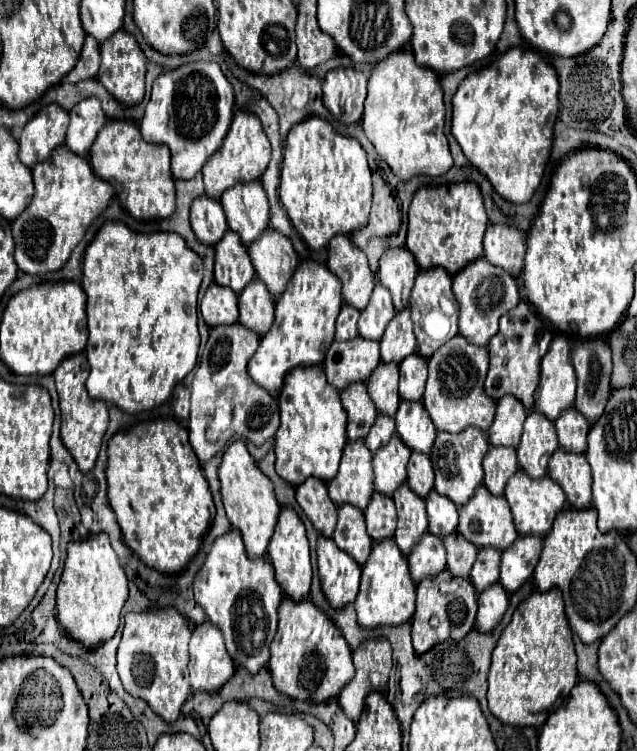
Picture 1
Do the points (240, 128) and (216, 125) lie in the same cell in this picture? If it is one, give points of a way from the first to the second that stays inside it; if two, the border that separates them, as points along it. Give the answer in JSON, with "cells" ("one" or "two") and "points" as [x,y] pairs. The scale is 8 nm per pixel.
{"cells":"two","points":[[201,172],[206,160],[218,148],[221,148],[237,107]]}

